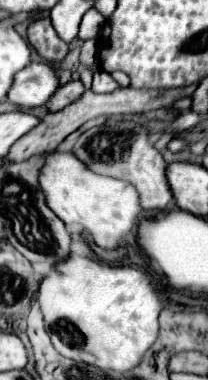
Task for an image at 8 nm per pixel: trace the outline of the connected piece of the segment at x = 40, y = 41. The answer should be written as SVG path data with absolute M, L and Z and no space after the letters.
M40 18L28 26L28 42L38 50L42 58L50 62L62 60L68 52L68 44L58 38L50 18Z

